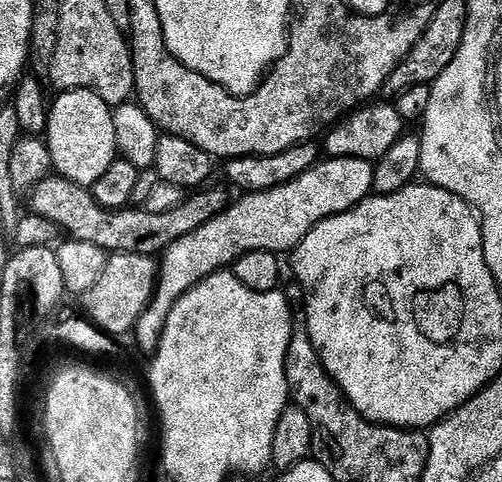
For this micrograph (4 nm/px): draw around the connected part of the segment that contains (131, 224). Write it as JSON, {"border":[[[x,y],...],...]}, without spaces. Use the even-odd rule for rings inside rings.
{"border":[[[50,175],[44,177],[37,186],[32,189],[31,196],[28,198],[29,209],[35,216],[41,216],[55,225],[66,238],[82,241],[83,243],[95,243],[95,247],[105,250],[106,254],[139,254],[144,257],[158,256],[168,249],[171,243],[178,241],[179,238],[195,232],[199,227],[213,221],[224,209],[228,208],[231,197],[223,189],[209,189],[196,192],[188,196],[182,204],[173,210],[163,212],[162,214],[153,214],[141,207],[126,207],[124,209],[107,209],[99,207],[95,203],[92,192],[86,186],[76,185],[74,181],[69,181],[66,177],[60,175]]]}

